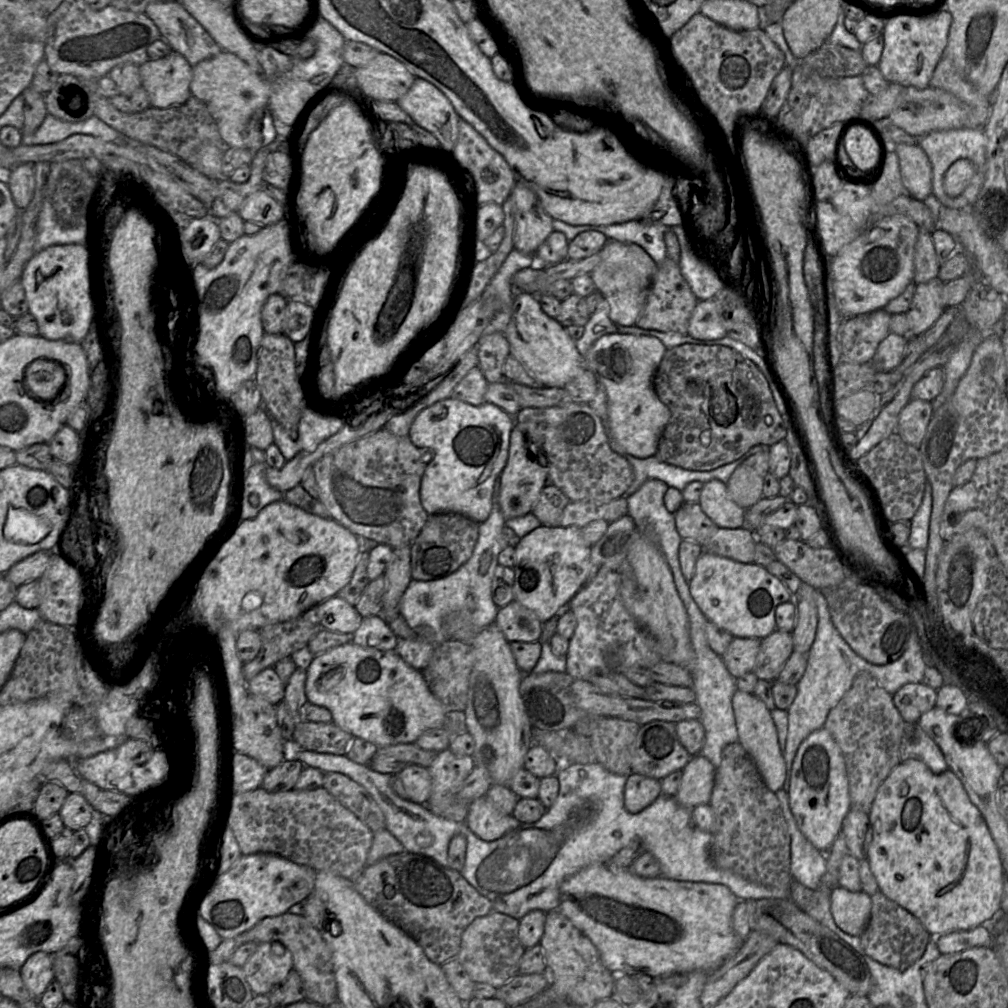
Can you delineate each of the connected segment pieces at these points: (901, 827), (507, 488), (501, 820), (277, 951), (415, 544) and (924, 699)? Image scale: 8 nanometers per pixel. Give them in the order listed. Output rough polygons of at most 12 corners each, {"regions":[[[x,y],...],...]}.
{"regions":[[[901,761],[868,815],[880,891],[932,937],[1002,912],[952,770]],[[515,422],[500,475],[505,520],[532,512],[548,468]],[[485,796],[471,802],[465,823],[484,841],[521,825]],[[279,941],[258,943],[242,967],[254,995],[267,995],[293,970]],[[428,514],[410,545],[411,577],[433,580],[472,556],[478,523]],[[922,683],[901,687],[893,701],[905,722],[936,706],[937,690]]]}

